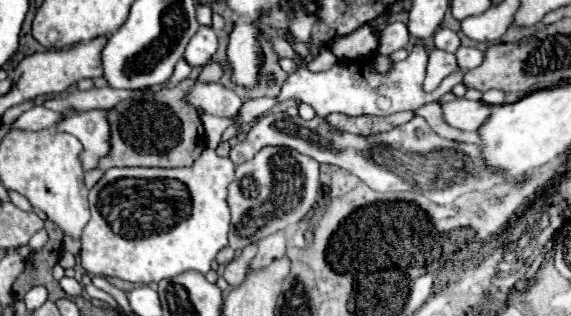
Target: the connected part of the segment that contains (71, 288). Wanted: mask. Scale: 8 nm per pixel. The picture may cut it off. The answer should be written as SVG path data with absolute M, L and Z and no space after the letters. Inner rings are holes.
M64 276L64 278L60 280L60 286L62 286L62 290L64 290L68 296L80 296L80 294L82 294L82 284L80 284L76 278Z

